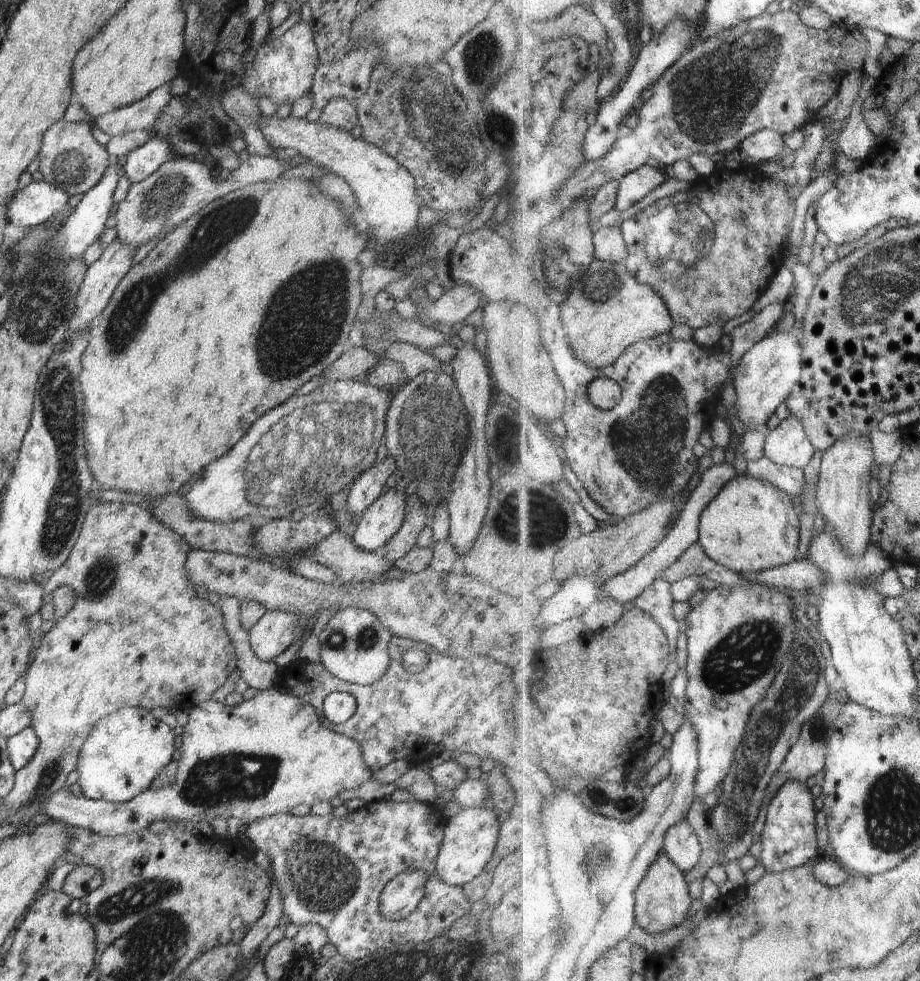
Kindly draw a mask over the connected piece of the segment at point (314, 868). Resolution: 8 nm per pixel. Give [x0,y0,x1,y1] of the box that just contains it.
[245,798,471,961]

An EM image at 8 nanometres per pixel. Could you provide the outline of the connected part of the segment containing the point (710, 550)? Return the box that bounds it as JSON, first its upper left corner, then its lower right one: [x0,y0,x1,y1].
[701,473,800,574]

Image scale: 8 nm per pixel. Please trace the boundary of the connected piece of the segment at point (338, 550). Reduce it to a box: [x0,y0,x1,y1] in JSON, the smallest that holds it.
[308,531,391,582]

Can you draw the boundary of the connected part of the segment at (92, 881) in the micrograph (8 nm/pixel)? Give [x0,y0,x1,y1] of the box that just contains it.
[62,863,103,900]

